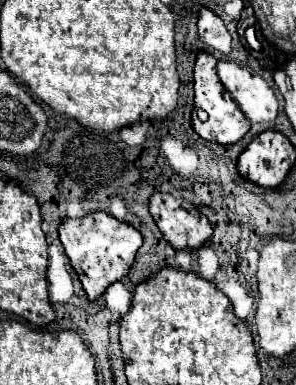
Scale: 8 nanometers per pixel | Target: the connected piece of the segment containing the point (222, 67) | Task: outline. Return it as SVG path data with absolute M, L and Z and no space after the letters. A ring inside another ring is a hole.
M218 60L216 72L250 122L270 122L276 118L278 102L262 76L232 60Z

